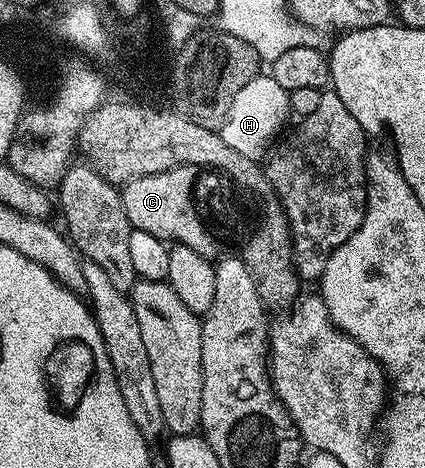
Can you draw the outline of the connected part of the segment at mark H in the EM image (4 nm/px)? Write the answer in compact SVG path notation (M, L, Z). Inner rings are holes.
M258 74L247 82L247 86L243 86L243 90L239 90L239 94L235 94L235 102L231 102L231 110L219 131L223 142L227 142L231 150L243 154L243 158L260 161L274 147L275 141L282 135L285 119L290 119L290 116L289 93L275 82L272 74Z

